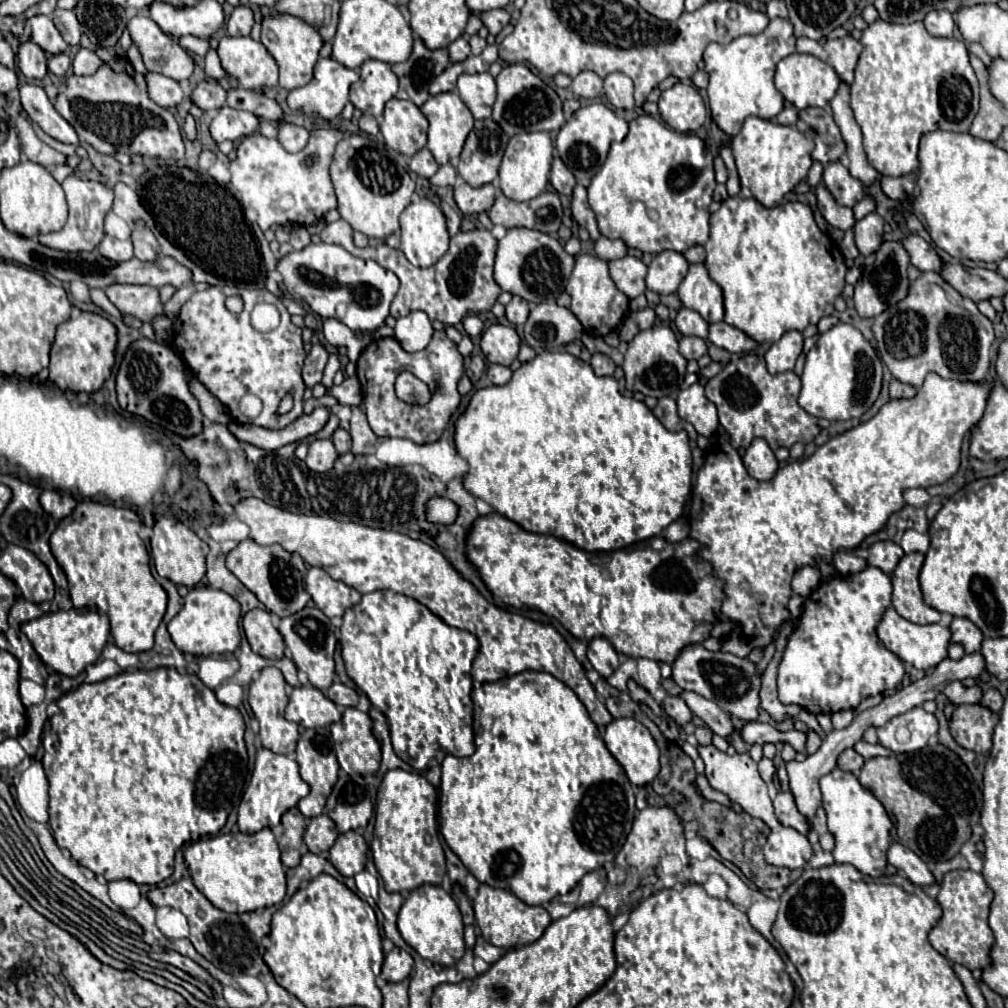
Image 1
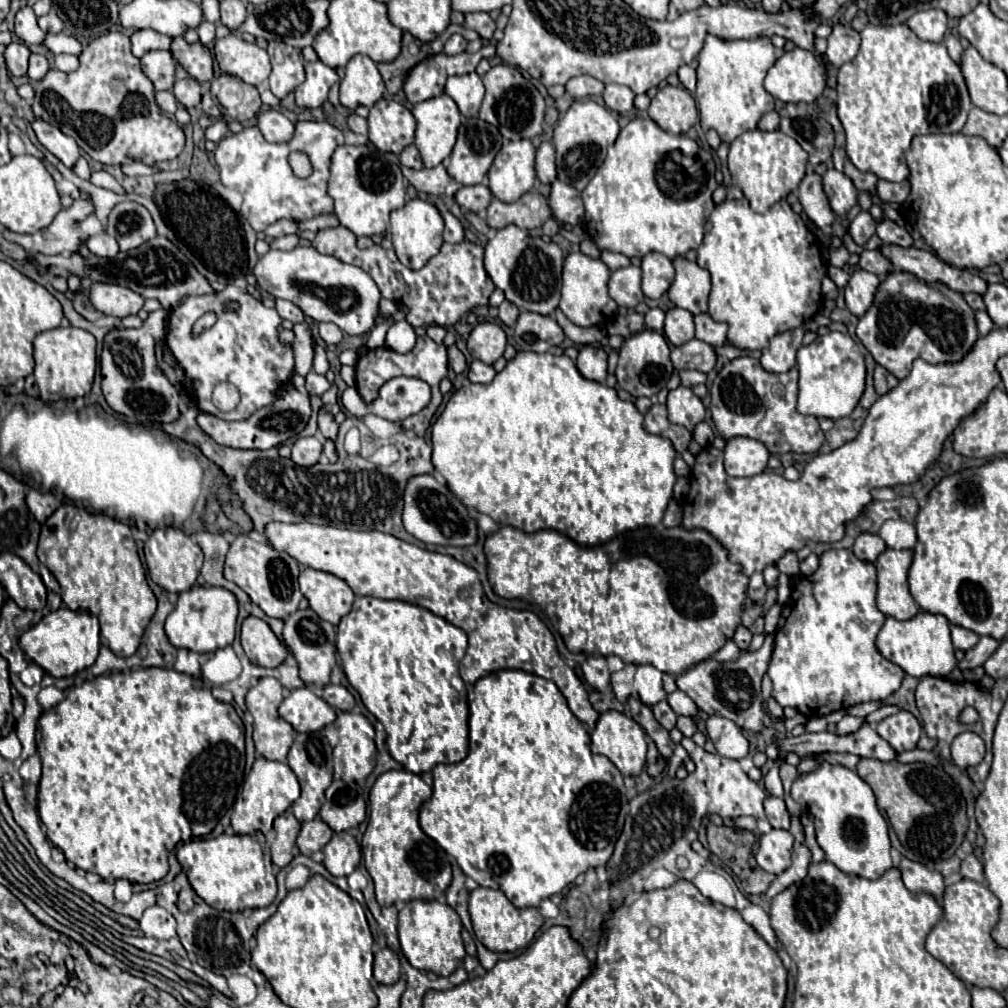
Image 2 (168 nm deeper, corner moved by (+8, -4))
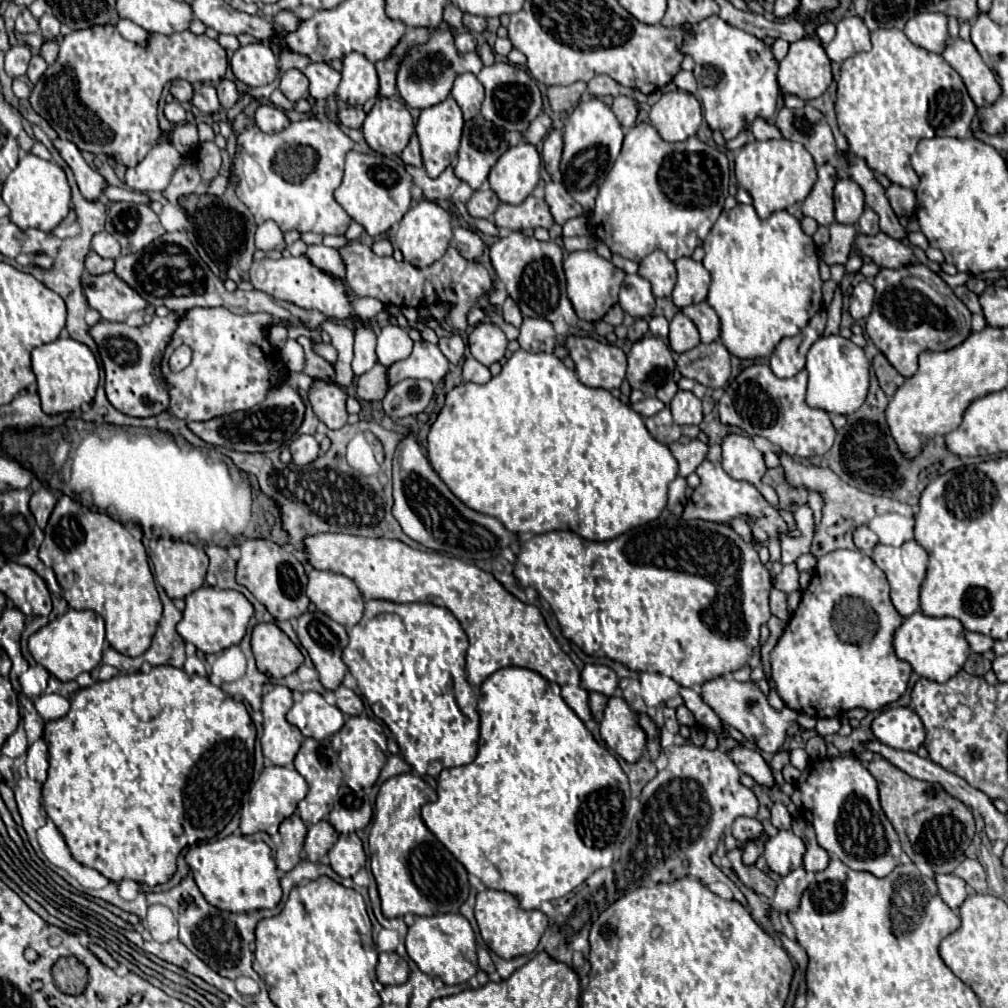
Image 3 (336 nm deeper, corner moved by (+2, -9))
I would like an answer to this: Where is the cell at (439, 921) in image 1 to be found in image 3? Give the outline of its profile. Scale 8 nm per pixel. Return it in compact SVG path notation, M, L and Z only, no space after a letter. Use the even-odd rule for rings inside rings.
M437 914L437 916L415 916L413 926L409 926L405 938L409 958L419 966L421 972L429 976L441 978L445 984L461 984L467 982L475 972L477 966L477 948L475 948L475 934L467 918L461 914Z

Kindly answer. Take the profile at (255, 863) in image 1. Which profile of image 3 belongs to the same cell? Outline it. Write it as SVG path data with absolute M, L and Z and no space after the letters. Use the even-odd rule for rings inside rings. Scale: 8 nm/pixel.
M239 829L227 838L201 841L191 846L185 854L185 862L189 864L191 874L201 894L205 896L205 900L219 910L249 912L249 910L259 910L259 908L275 908L281 902L281 886L279 886L271 848L263 841L255 842L253 835L243 835Z

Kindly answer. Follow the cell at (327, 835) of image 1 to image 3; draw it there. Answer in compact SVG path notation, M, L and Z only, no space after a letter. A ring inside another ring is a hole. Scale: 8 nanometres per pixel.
M321 820L313 826L309 826L307 838L305 838L307 858L311 862L319 862L319 858L329 852L329 848L337 842L337 838L339 838L339 834L335 832L335 828L327 820Z

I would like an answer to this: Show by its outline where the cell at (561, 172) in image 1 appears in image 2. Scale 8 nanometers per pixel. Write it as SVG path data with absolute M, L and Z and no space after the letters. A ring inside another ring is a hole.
M543 141L537 149L537 159L535 159L535 171L537 177L543 183L553 183L557 177L555 171L555 147L551 141Z

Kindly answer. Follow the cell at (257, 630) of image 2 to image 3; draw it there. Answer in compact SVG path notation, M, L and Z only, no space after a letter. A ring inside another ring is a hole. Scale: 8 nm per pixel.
M257 624L253 628L251 648L259 672L277 680L289 676L303 664L299 648L275 624Z

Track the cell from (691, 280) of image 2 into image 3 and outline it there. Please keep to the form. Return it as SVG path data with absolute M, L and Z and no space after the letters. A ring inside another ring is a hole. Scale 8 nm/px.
M681 258L675 262L675 266L679 280L673 290L673 304L677 308L687 308L703 302L711 284L711 274L705 270L705 266L693 258Z

